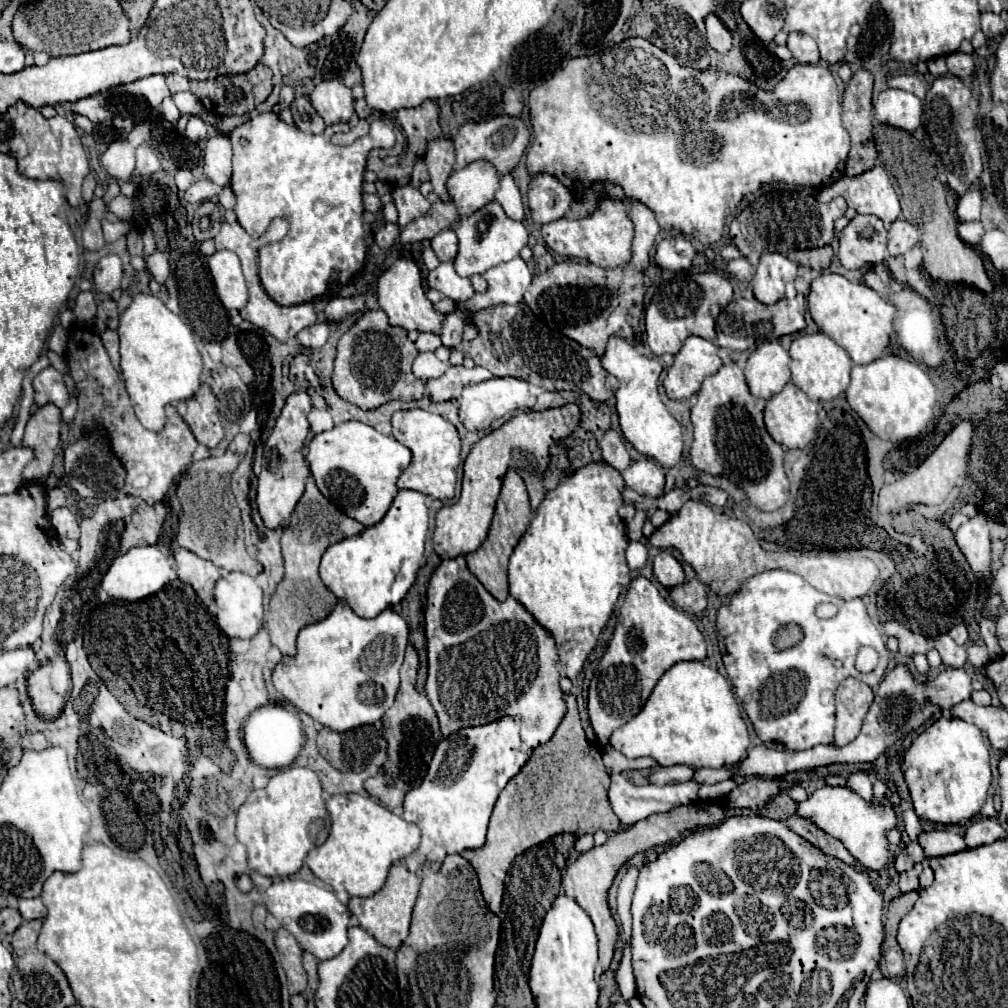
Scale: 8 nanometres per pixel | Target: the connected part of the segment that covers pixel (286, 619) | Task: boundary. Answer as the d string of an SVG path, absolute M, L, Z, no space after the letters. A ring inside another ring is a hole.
M308 478L304 496L296 504L290 524L288 528L284 528L284 534L282 534L282 556L284 556L286 572L276 592L270 598L270 610L268 610L270 638L272 638L272 644L280 648L282 654L294 656L298 632L308 624L324 620L338 602L338 598L324 586L324 582L318 576L318 564L324 550L334 542L360 534L362 530L364 526L360 522L348 518L344 512L332 506L316 488L314 478Z

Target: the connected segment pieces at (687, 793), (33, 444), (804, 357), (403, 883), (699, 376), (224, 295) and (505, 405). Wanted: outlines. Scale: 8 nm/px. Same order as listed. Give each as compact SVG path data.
M614 774L612 776L612 784L608 788L608 800L610 800L610 806L612 806L614 814L618 816L618 820L624 826L632 826L638 820L648 818L650 814L668 812L668 810L672 810L676 806L694 802L698 798L698 788L700 788L700 784L694 782L694 780L688 780L688 782L682 782L682 784L666 784L666 786L654 786L654 784L634 786L622 774Z
M46 404L30 416L22 446L34 452L34 460L22 472L24 482L42 484L48 478L54 460L54 448L60 442L60 424L60 410L54 404Z
M822 332L802 334L790 346L790 376L792 384L796 384L802 392L806 392L812 400L824 402L838 398L850 384L850 370L854 366L848 352L838 346L832 338Z
M402 862L392 864L390 874L386 884L370 898L352 898L350 910L356 914L360 926L368 930L380 944L396 950L408 936L410 928L410 914L414 908L414 902L418 898L418 888L420 888L420 876L408 872L408 868Z
M690 336L674 356L674 364L664 378L664 390L672 400L686 400L700 390L704 378L718 372L722 360L718 346L700 336Z
M218 250L208 258L208 266L224 308L244 308L248 302L248 290L240 268L240 258L230 250Z
M492 378L492 380L484 380L480 384L464 388L464 392L458 398L458 404L460 404L458 416L460 416L460 422L468 430L484 430L494 420L504 418L510 412L532 408L534 402L536 402L536 398L530 394L530 384L526 380L520 380L520 378Z

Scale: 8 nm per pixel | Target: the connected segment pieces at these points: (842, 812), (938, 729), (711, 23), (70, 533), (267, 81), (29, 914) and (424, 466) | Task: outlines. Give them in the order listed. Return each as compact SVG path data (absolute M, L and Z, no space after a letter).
M822 786L816 792L812 792L808 800L800 802L796 812L800 816L810 818L826 834L838 838L850 850L850 854L866 868L880 870L888 862L890 852L888 852L886 834L888 830L894 830L898 826L898 812L888 800L866 802L846 786Z
M934 720L904 754L902 772L920 818L938 824L960 824L976 816L990 788L990 754L984 734L964 720Z
M714 14L706 16L706 40L714 50L718 50L722 54L732 48L732 34L726 30L726 26Z
M56 508L48 516L50 516L50 524L58 532L58 536L78 540L78 534L80 534L78 520L76 520L76 516L68 508Z
M258 64L256 68L252 68L248 74L254 76L254 88L252 88L252 94L254 94L254 102L256 104L262 104L270 92L272 92L272 70L264 64Z
M18 898L18 910L24 920L44 920L46 918L46 908L40 898Z
M420 408L392 414L392 436L412 452L410 466L400 474L398 488L410 488L436 500L452 500L456 486L456 468L460 464L460 438L446 418Z

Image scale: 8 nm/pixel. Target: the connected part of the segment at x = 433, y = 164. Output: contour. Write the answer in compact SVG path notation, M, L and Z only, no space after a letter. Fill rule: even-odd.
M436 138L428 142L424 162L430 172L430 182L434 186L434 192L440 196L440 200L448 202L448 192L446 192L446 166L454 164L454 144L450 138Z

